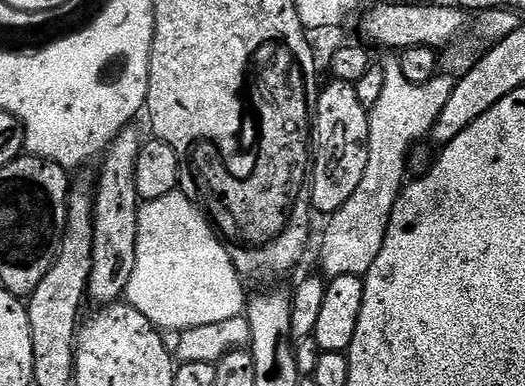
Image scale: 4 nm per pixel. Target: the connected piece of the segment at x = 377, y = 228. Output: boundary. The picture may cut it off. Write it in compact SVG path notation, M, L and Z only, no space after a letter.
M398 63L392 65L392 67L389 66L386 69L386 74L384 75L384 91L380 94L380 99L376 99L376 103L368 110L370 115L370 126L368 127L368 167L364 167L364 175L360 179L360 187L356 187L356 191L352 191L352 199L348 199L348 203L344 203L337 211L329 214L327 221L330 222L327 223L326 230L322 233L322 246L318 249L318 261L322 264L323 271L321 270L321 272L327 278L339 277L340 275L356 275L357 277L365 278L366 272L372 267L372 263L376 263L376 255L380 255L380 247L384 247L384 235L388 231L392 207L396 207L398 198L403 196L404 193L402 180L406 177L406 156L410 153L410 144L413 141L420 140L421 137L423 139L429 138L430 133L434 130L436 119L440 119L440 111L444 111L444 103L448 103L448 95L452 95L452 91L454 90L455 78L453 76L439 75L434 80L428 82L427 85L417 85L416 83L410 82L404 76L404 71Z

